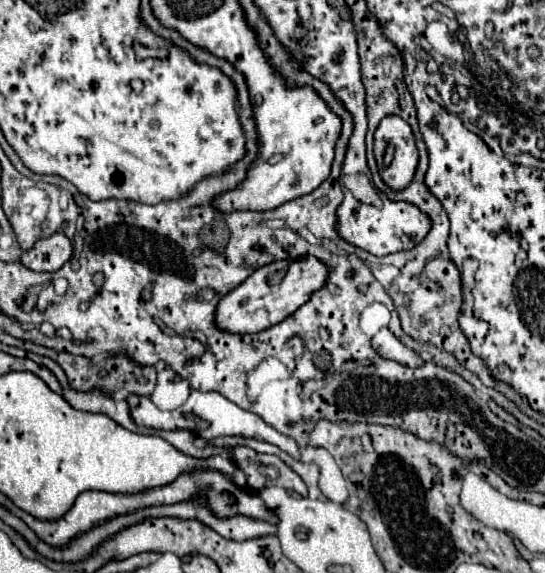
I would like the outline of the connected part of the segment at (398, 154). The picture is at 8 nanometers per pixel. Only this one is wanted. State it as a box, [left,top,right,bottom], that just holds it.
[374,115,418,191]

